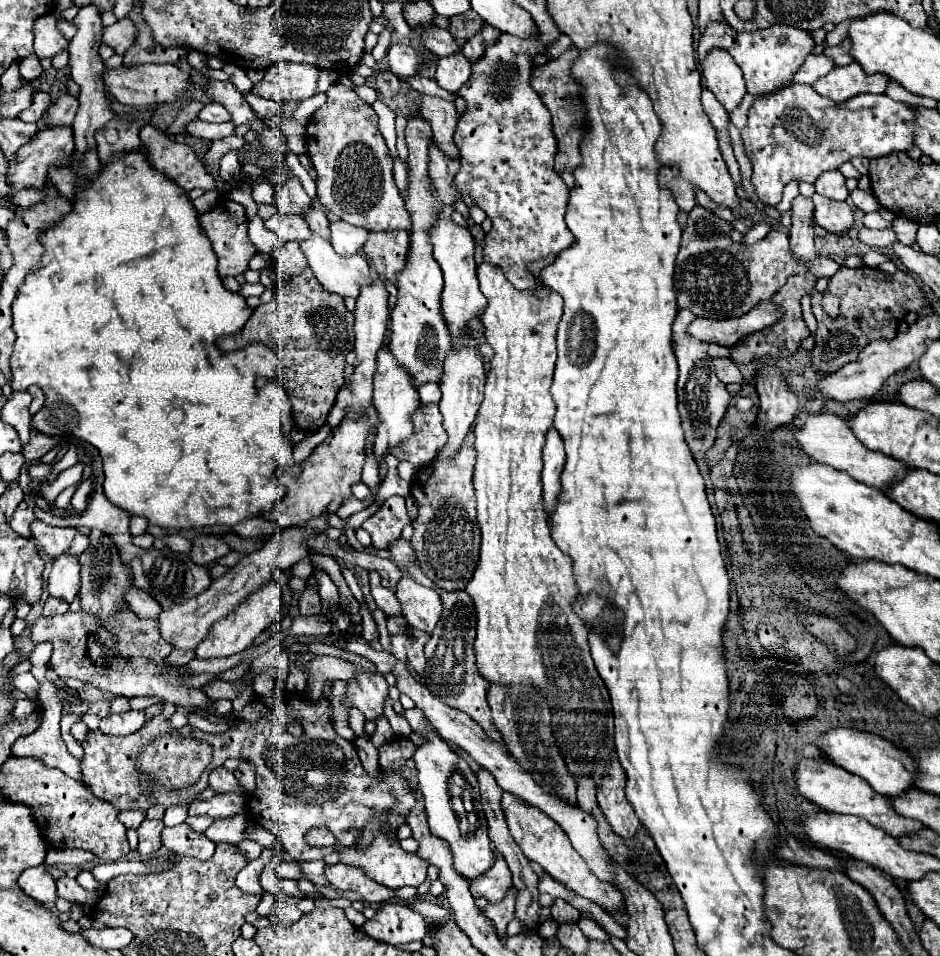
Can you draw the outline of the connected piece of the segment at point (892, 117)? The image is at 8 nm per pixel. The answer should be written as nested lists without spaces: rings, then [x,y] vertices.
[[[791,84],[781,88],[777,94],[769,94],[765,98],[755,98],[749,112],[749,122],[741,132],[745,152],[751,156],[753,164],[753,178],[757,196],[765,204],[777,204],[781,200],[783,188],[789,182],[815,182],[823,172],[837,170],[843,162],[865,156],[865,158],[881,158],[891,152],[903,152],[913,146],[913,110],[903,104],[895,102],[885,94],[861,94],[857,98],[849,98],[843,104],[837,104],[829,98],[819,96],[807,84]]]

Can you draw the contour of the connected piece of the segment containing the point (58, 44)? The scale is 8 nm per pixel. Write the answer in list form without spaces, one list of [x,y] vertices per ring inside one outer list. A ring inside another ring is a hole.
[[[51,14],[37,18],[33,32],[35,32],[35,54],[39,58],[53,58],[63,50],[67,50],[69,46],[65,36],[57,30],[55,18]]]

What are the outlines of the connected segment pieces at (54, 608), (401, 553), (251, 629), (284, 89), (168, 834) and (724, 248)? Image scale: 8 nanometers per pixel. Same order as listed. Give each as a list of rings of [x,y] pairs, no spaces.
[[[47,598],[47,602],[45,602],[45,606],[43,606],[43,616],[57,616],[57,614],[65,614],[67,612],[67,608],[69,608],[69,604],[67,602],[63,602],[63,600],[57,600],[57,598]]]
[[[397,538],[393,542],[393,546],[389,548],[389,552],[391,552],[393,564],[399,566],[399,570],[403,570],[403,568],[409,570],[409,566],[415,562],[415,550],[413,550],[411,542],[405,538]]]
[[[269,582],[269,584],[261,586],[245,602],[241,602],[229,616],[221,618],[217,624],[213,624],[211,632],[207,634],[207,638],[195,650],[197,658],[201,658],[201,660],[207,660],[207,658],[227,658],[231,654],[243,652],[275,620],[275,616],[279,612],[279,604],[281,604],[281,590],[279,590],[277,582]]]
[[[277,62],[265,69],[263,80],[253,86],[253,92],[280,104],[301,102],[315,94],[317,74],[319,68],[309,64]]]
[[[187,824],[163,828],[161,842],[171,854],[183,854],[197,860],[209,860],[215,852],[215,844],[207,840],[205,834],[193,832]]]
[[[695,206],[689,212],[675,268],[679,308],[689,308],[699,318],[741,316],[755,304],[769,300],[791,274],[803,274],[805,266],[797,264],[791,256],[787,234],[773,230],[761,242],[747,246],[735,244],[729,236],[731,230],[733,226],[727,220],[703,206]]]

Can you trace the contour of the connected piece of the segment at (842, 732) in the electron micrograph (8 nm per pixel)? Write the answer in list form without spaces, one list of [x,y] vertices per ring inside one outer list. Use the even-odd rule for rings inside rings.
[[[829,728],[825,734],[819,736],[817,746],[833,764],[869,782],[877,794],[897,796],[903,790],[913,788],[913,760],[907,756],[905,750],[893,746],[889,740],[877,734],[861,732],[855,728]]]

